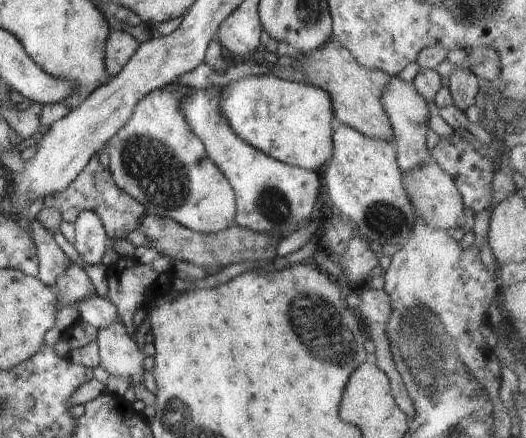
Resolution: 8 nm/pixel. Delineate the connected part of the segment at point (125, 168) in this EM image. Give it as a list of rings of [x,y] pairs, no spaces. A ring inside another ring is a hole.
[[[162,87],[142,97],[130,121],[102,152],[108,153],[109,170],[116,185],[141,203],[146,215],[173,219],[196,232],[218,233],[235,223],[235,193],[184,119],[184,96]]]

